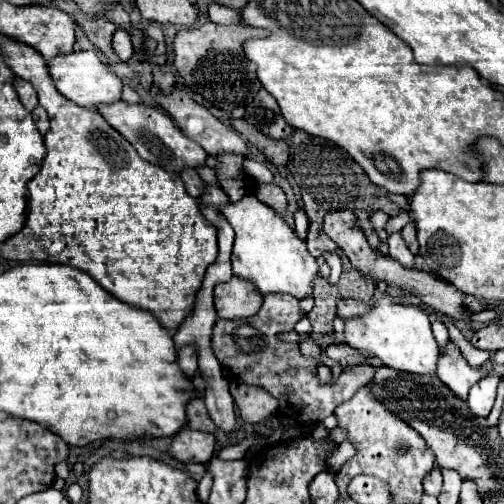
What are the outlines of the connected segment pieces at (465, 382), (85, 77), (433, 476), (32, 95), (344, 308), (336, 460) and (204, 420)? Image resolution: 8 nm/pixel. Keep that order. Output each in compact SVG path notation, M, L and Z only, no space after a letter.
M448 342L444 350L440 350L440 362L436 366L436 374L438 378L462 400L468 398L468 390L480 380L480 378L486 378L486 376L492 376L494 372L492 370L486 370L482 366L478 368L472 368L460 348L454 344L454 342Z
M72 52L66 56L56 56L46 62L48 72L52 76L54 86L62 96L66 96L72 102L78 102L78 106L84 108L94 108L98 104L110 104L120 100L122 94L122 80L110 72L106 64L100 62L96 52Z
M432 468L428 472L428 478L424 478L424 492L438 496L442 490L442 478L440 478L440 468Z
M16 78L16 80L14 80L14 90L16 90L16 94L18 94L18 98L20 98L20 102L22 102L22 106L24 106L26 110L34 110L34 108L38 106L38 94L36 94L36 90L32 88L30 82Z
M341 300L337 303L337 315L343 319L363 316L368 313L370 306L365 303L360 303L354 300Z
M347 440L345 441L346 442L342 442L337 445L336 450L326 459L328 470L337 472L346 461L355 455L356 449L353 444L351 442L347 442Z
M196 398L188 404L188 426L192 430L216 434L216 424L208 418L208 412L206 412L206 406L204 406L202 398Z

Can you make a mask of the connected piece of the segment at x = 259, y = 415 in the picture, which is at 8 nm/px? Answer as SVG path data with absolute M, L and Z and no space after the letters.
M232 382L230 384L230 394L232 394L232 398L238 406L240 416L250 424L272 418L278 410L276 398L272 398L260 386L248 386L244 382Z

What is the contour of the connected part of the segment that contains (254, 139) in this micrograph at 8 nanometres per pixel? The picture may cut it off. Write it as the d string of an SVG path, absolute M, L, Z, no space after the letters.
M230 118L230 124L232 124L232 128L234 128L236 132L240 132L250 144L254 144L260 152L264 152L264 156L266 156L270 162L282 164L282 166L288 162L288 144L286 144L286 142L266 138L260 130L252 128L244 118L238 118L238 120Z

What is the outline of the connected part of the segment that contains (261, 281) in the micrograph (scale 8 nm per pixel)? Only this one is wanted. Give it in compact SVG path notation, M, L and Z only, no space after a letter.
M246 194L238 202L224 204L222 214L236 232L232 250L232 270L236 276L252 280L262 296L270 292L292 294L298 298L312 296L314 278L320 276L318 262L308 252L306 242L298 238L298 234L282 216L278 216L270 206L266 206L252 194Z

